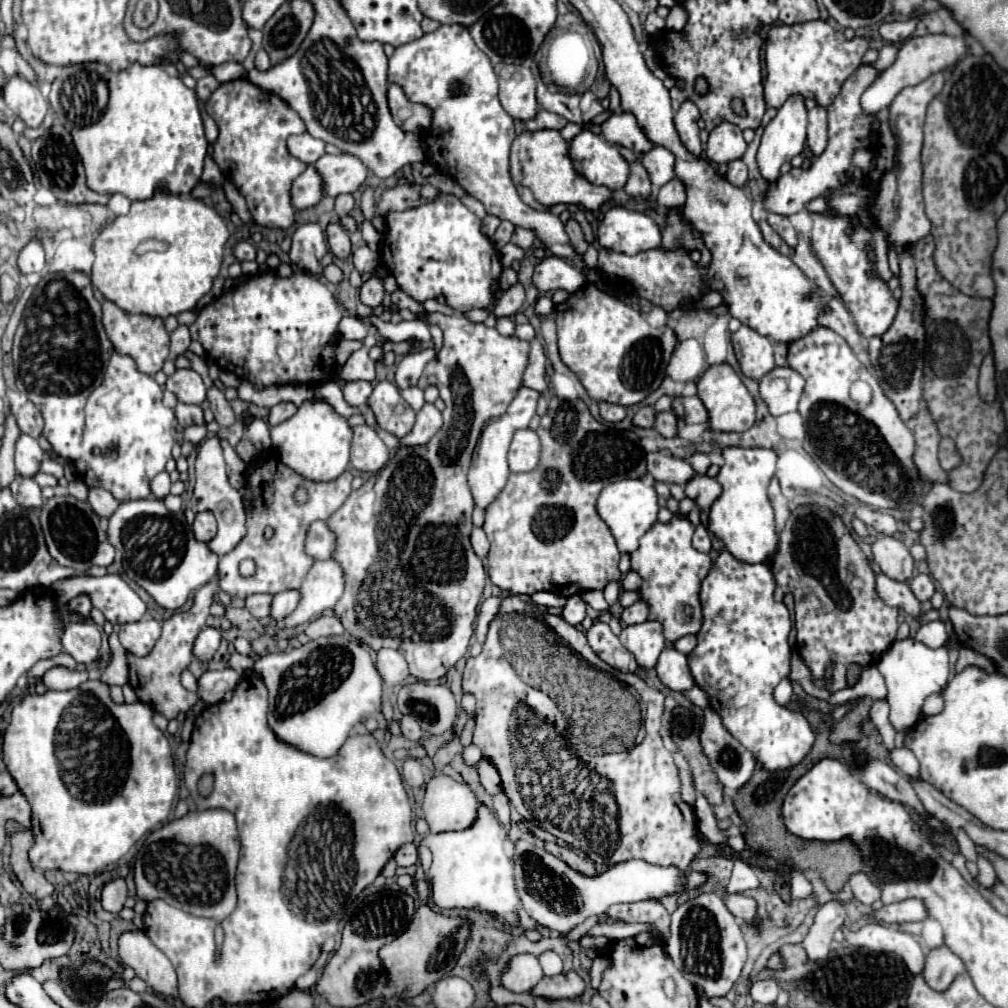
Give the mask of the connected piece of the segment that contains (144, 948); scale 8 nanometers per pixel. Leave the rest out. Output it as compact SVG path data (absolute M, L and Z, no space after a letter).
M125 931L119 935L119 955L127 967L133 967L137 977L155 989L155 993L175 997L177 975L171 961L159 951L145 931Z

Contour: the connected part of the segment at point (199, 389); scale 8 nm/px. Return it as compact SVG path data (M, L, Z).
M177 369L167 377L167 391L175 393L181 403L203 403L207 387L193 369Z

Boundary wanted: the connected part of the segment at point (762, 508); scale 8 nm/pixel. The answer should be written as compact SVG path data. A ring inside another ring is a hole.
M723 449L725 463L717 475L721 495L709 509L707 529L725 543L725 549L743 563L769 561L779 547L779 535L775 529L773 507L767 497L767 485L775 473L777 453L773 449ZM771 555L771 557L769 557Z

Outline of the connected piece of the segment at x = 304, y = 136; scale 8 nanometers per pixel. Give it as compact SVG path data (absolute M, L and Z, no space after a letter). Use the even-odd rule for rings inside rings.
M301 133L301 135L289 137L287 147L289 147L289 153L293 157L297 157L303 163L309 163L309 165L325 155L325 141L315 139L309 133Z

